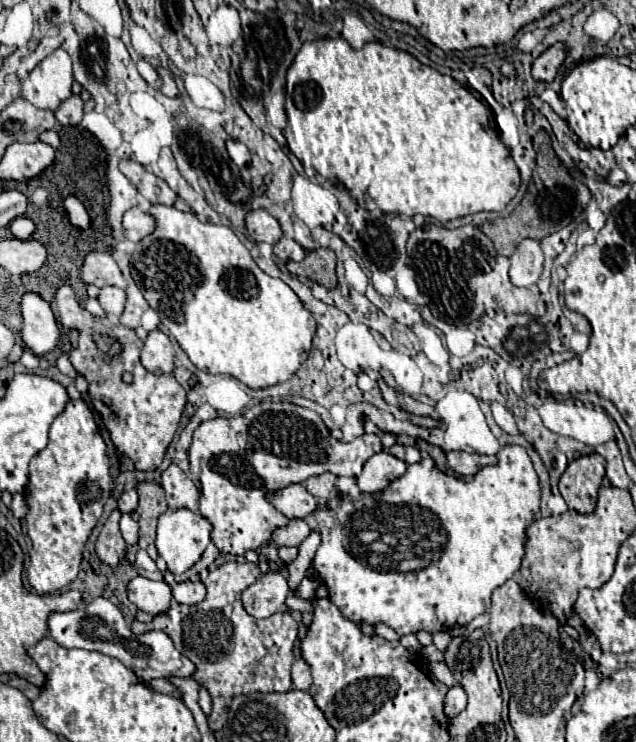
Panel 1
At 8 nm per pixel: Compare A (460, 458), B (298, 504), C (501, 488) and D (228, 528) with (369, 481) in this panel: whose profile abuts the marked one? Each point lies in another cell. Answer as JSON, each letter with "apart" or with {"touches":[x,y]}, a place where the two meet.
{"A":"apart","B":"apart","C":{"touches":[387,485]},"D":{"touches":[366,460]}}

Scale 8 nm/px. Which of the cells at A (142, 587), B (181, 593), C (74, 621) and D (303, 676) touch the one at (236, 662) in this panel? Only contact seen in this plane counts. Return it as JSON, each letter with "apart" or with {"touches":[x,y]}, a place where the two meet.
{"A":{"touches":[166,610]},"B":{"touches":[193,603]},"C":{"touches":[172,643]},"D":{"touches":[290,674]}}

